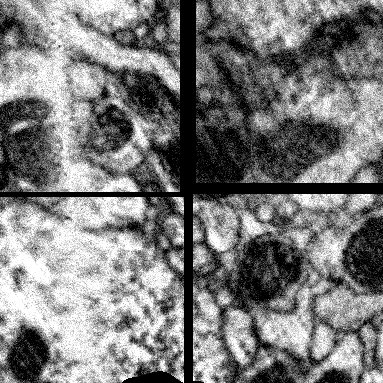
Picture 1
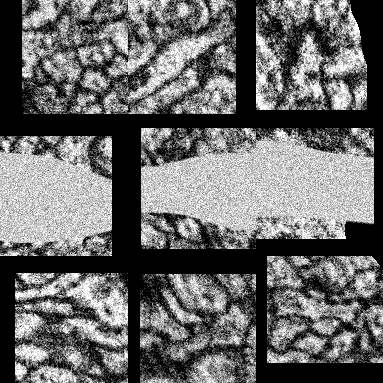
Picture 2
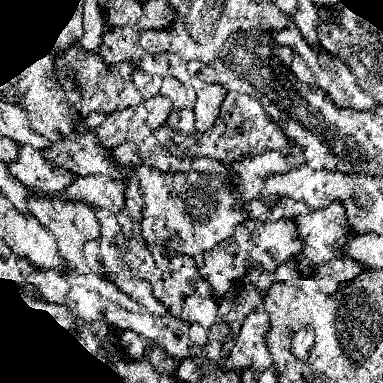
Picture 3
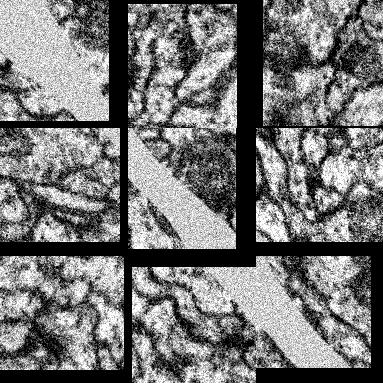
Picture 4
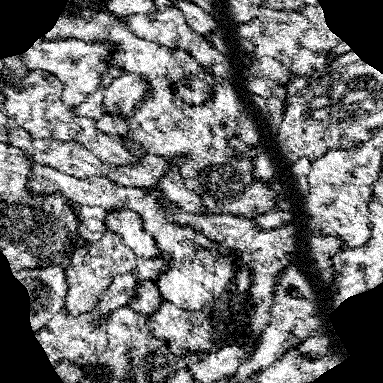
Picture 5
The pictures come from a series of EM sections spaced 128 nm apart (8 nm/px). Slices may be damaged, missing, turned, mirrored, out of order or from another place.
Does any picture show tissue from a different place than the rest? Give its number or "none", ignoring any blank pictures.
1

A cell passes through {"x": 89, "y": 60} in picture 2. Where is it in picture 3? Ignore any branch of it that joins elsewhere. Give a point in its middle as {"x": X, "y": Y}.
{"x": 181, "y": 96}

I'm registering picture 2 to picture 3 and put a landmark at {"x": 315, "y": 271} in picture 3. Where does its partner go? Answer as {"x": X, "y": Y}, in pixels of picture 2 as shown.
{"x": 279, "y": 81}

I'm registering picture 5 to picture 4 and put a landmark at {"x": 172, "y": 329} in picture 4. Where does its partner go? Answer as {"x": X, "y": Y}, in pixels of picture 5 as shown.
{"x": 171, "y": 74}

